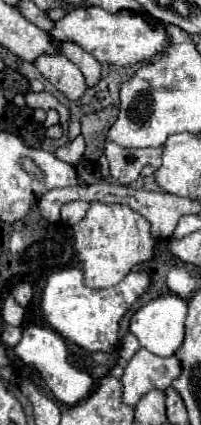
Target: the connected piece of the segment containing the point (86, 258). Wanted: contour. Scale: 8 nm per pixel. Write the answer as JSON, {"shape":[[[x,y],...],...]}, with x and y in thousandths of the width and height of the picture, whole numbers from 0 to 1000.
{"shape":[[[458,475],[438,504],[358,532],[368,579],[418,635],[418,664],[448,678],[537,678],[587,668],[677,621],[756,607],[766,560],[746,527],[657,489],[607,480]]]}

